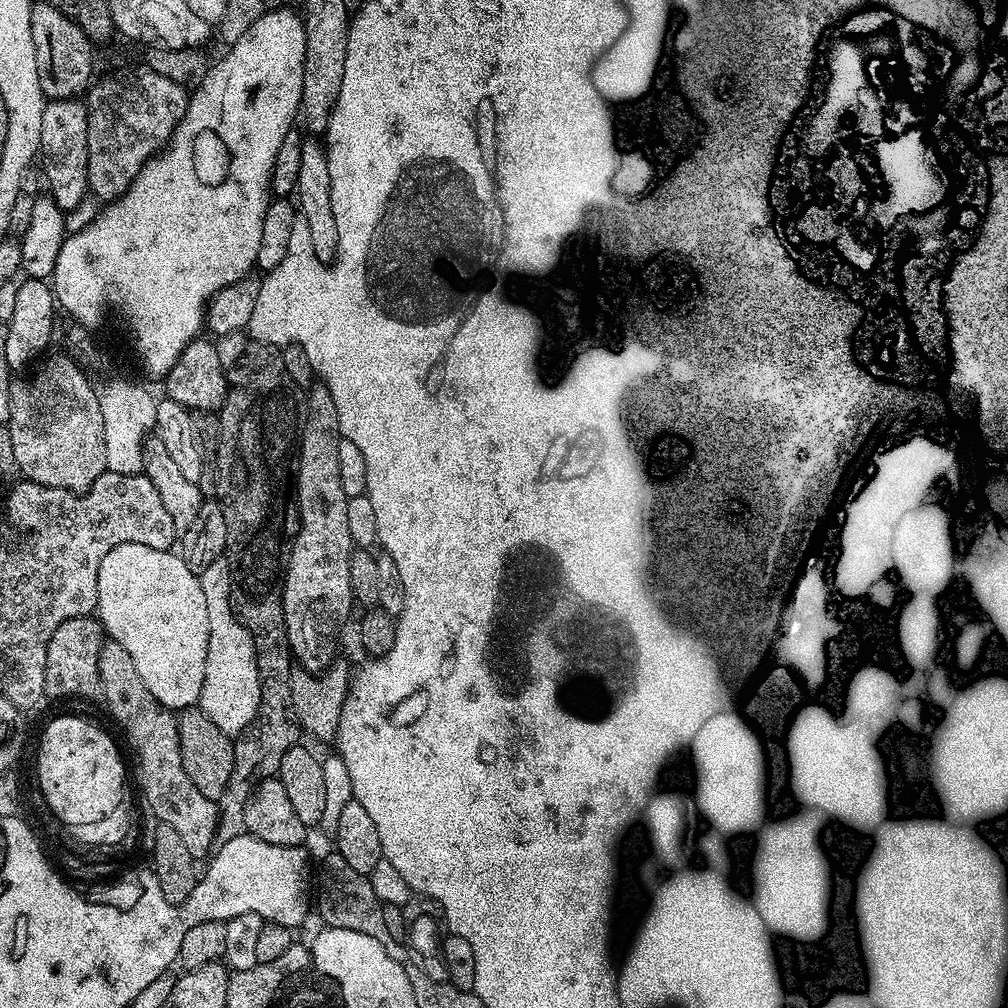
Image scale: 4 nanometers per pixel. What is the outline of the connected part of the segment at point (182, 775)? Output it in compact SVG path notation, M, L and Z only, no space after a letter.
M111 642L105 643L104 646L108 649L101 660L105 687L108 688L113 711L120 717L121 724L128 728L128 734L133 736L133 746L137 747L141 756L140 780L152 806L156 808L156 820L182 833L186 850L190 850L197 862L203 861L217 843L218 804L217 801L208 800L198 794L194 782L190 782L186 774L186 766L182 766L182 750L176 726L177 713L162 706L162 702L155 700L150 690L146 690L142 678L138 678L138 670L132 669L130 654L126 654L122 646Z

